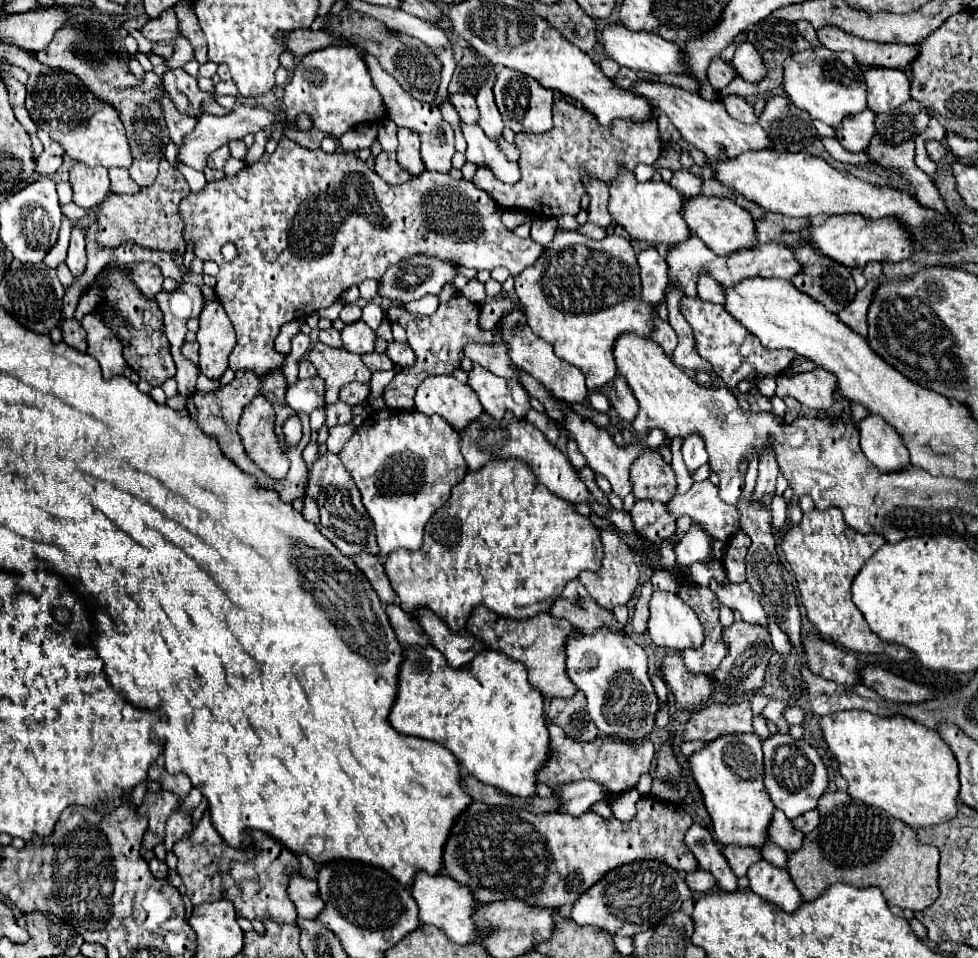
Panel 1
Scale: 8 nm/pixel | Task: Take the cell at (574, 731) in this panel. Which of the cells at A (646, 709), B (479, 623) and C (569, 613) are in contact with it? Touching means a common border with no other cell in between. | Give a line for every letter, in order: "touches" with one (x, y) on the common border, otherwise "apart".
A: touches (587, 710)
B: touches (565, 697)
C: apart

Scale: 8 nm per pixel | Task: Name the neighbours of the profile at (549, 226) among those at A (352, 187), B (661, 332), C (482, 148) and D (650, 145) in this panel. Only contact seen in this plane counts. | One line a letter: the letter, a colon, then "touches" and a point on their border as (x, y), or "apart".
A: touches (536, 242)
B: apart
C: apart
D: touches (545, 217)

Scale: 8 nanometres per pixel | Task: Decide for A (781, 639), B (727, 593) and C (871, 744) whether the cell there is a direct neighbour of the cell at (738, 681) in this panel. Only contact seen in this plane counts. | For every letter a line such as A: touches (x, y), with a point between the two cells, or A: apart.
A: touches (771, 640)
B: touches (754, 623)
C: apart

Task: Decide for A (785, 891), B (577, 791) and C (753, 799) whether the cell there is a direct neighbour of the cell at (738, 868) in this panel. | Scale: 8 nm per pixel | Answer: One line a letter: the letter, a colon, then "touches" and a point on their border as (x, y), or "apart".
A: touches (752, 865)
B: apart
C: touches (742, 846)

